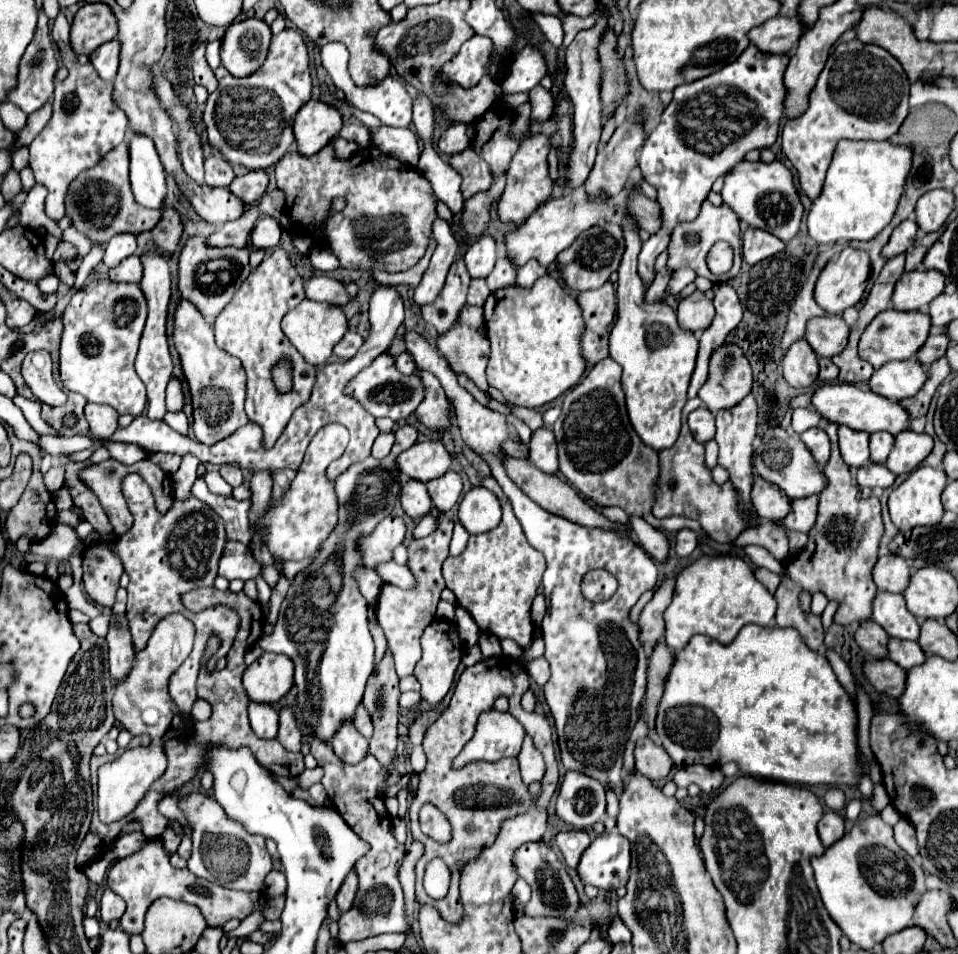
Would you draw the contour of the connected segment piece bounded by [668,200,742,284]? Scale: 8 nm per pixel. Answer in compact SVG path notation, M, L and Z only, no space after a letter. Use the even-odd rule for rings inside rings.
M704 200L702 204L702 210L698 214L696 220L692 222L680 222L676 224L672 236L670 236L670 258L668 258L668 266L672 270L678 270L678 268L684 268L684 266L690 266L698 276L704 276L712 282L728 282L730 278L734 278L740 270L740 264L742 264L742 238L740 238L740 220L736 216L736 212L728 206L728 204L722 204L722 206L714 206L710 200ZM718 240L726 240L730 242L730 246L734 248L734 266L730 272L726 274L712 274L706 266L706 254L708 250L718 242Z

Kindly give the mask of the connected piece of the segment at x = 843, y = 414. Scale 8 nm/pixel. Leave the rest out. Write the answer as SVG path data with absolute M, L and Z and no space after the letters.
M824 384L812 396L812 406L830 422L848 424L864 432L890 432L892 436L910 428L910 412L894 400L876 396L872 390L862 390L854 384Z

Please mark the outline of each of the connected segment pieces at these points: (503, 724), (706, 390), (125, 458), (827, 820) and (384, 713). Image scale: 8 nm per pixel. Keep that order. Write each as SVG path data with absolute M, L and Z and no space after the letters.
M494 708L486 710L480 714L472 740L456 756L452 768L460 770L478 760L496 762L508 756L518 756L522 740L524 728L510 712L498 712Z
M724 344L712 354L710 374L698 396L710 412L736 406L752 390L752 368L744 352L734 344Z
M106 444L106 448L110 450L112 458L122 462L122 464L134 464L134 462L144 460L148 456L144 452L144 448L134 446L134 444Z
M828 810L822 816L822 820L818 822L818 836L820 836L824 848L838 842L844 836L844 832L846 832L846 824L844 824L844 818L838 812Z
M386 650L384 658L380 662L374 664L374 672L368 678L366 684L366 692L364 692L364 708L368 710L372 724L374 724L374 734L370 738L370 754L384 766L390 770L392 760L394 760L394 752L396 752L396 744L398 744L398 674L394 670L394 660L392 660L392 652Z

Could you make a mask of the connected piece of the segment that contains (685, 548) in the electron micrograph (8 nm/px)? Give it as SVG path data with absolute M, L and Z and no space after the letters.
M684 528L684 530L678 532L678 538L676 538L676 554L680 558L686 558L688 554L692 554L696 546L698 546L698 542L696 542L696 534L692 530L686 530Z

